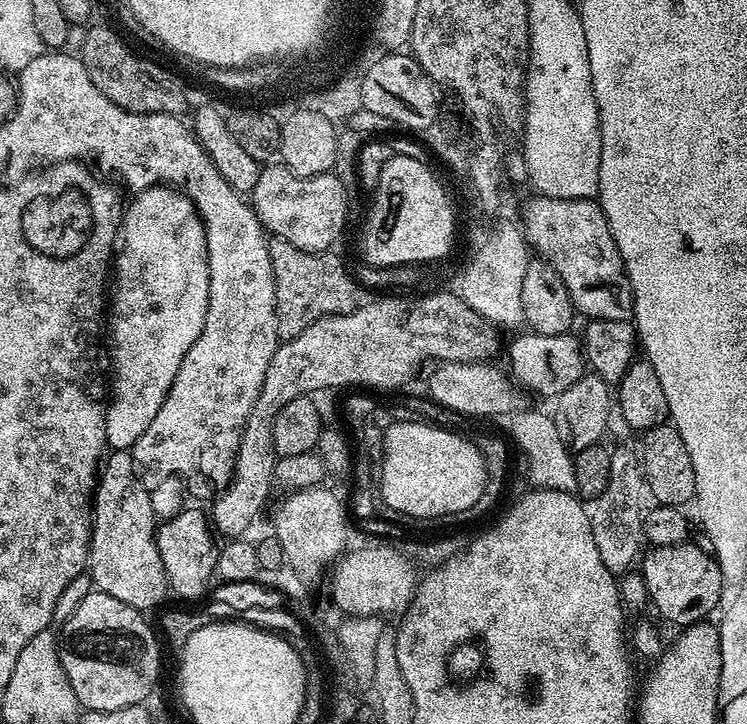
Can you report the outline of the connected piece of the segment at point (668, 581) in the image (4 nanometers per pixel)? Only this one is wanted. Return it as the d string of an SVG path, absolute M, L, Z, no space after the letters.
M685 542L660 548L652 546L642 556L644 588L648 591L648 596L652 599L653 606L660 611L662 619L669 620L672 624L680 624L679 626L707 621L717 611L720 595L722 594L722 575L718 574L718 566L721 561L711 551L705 550L703 547L700 549L698 545L692 543Z

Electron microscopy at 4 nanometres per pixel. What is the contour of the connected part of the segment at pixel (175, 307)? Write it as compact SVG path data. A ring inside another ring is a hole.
M157 186L147 188L145 192L135 193L132 205L127 205L120 221L118 233L118 251L114 256L114 280L116 285L110 288L110 324L112 320L112 348L110 344L110 399L106 404L106 438L108 448L112 450L131 450L138 438L146 434L146 426L154 422L158 410L162 410L162 402L166 402L166 394L182 366L182 358L194 346L194 342L202 334L202 326L206 322L206 310L208 309L208 295L210 294L210 270L208 269L208 247L206 246L206 234L204 233L204 221L200 213L192 205L192 199L183 191L172 186Z

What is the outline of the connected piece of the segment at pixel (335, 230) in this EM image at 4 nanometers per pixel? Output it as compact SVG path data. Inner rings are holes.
M272 162L261 167L258 182L250 193L250 203L265 233L290 242L290 246L303 252L327 253L331 249L328 247L343 234L348 220L346 189L344 180L332 172L299 176L283 163Z

